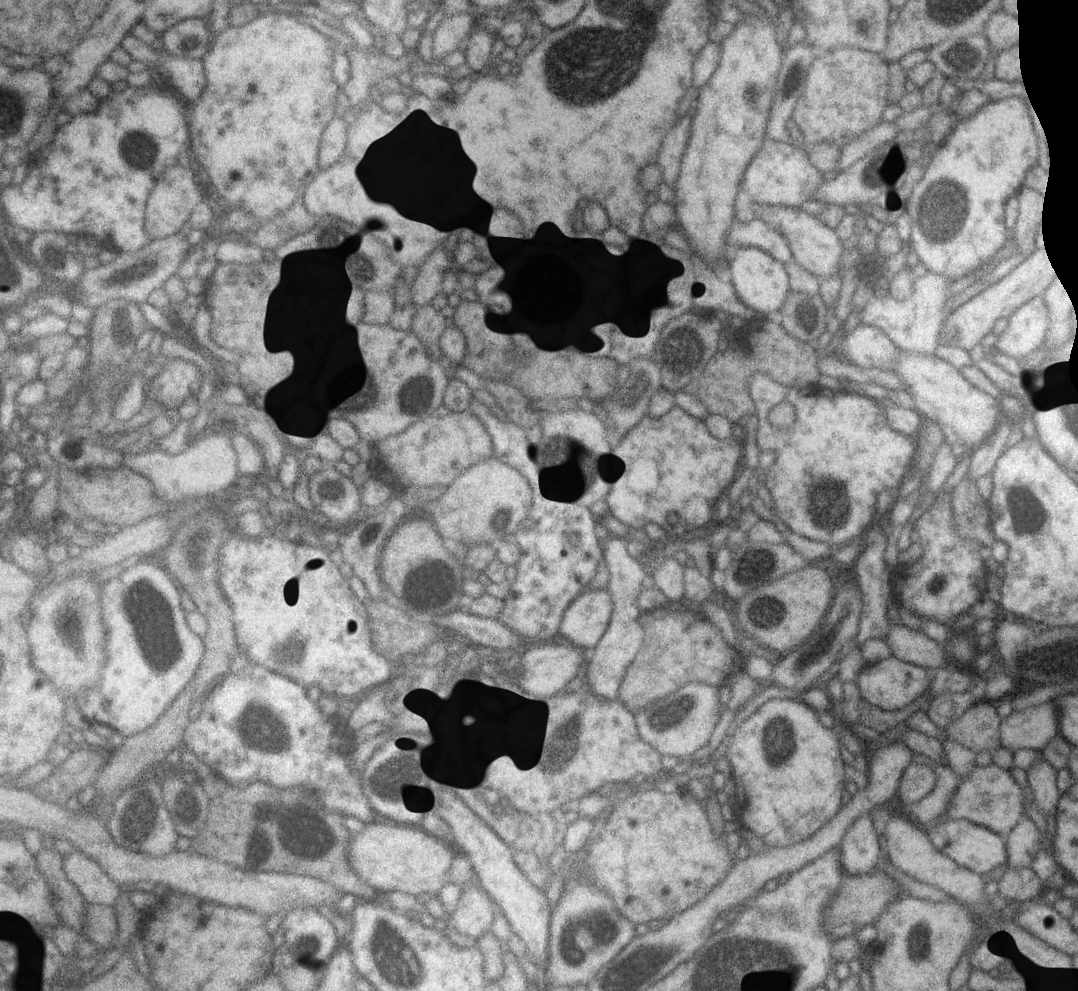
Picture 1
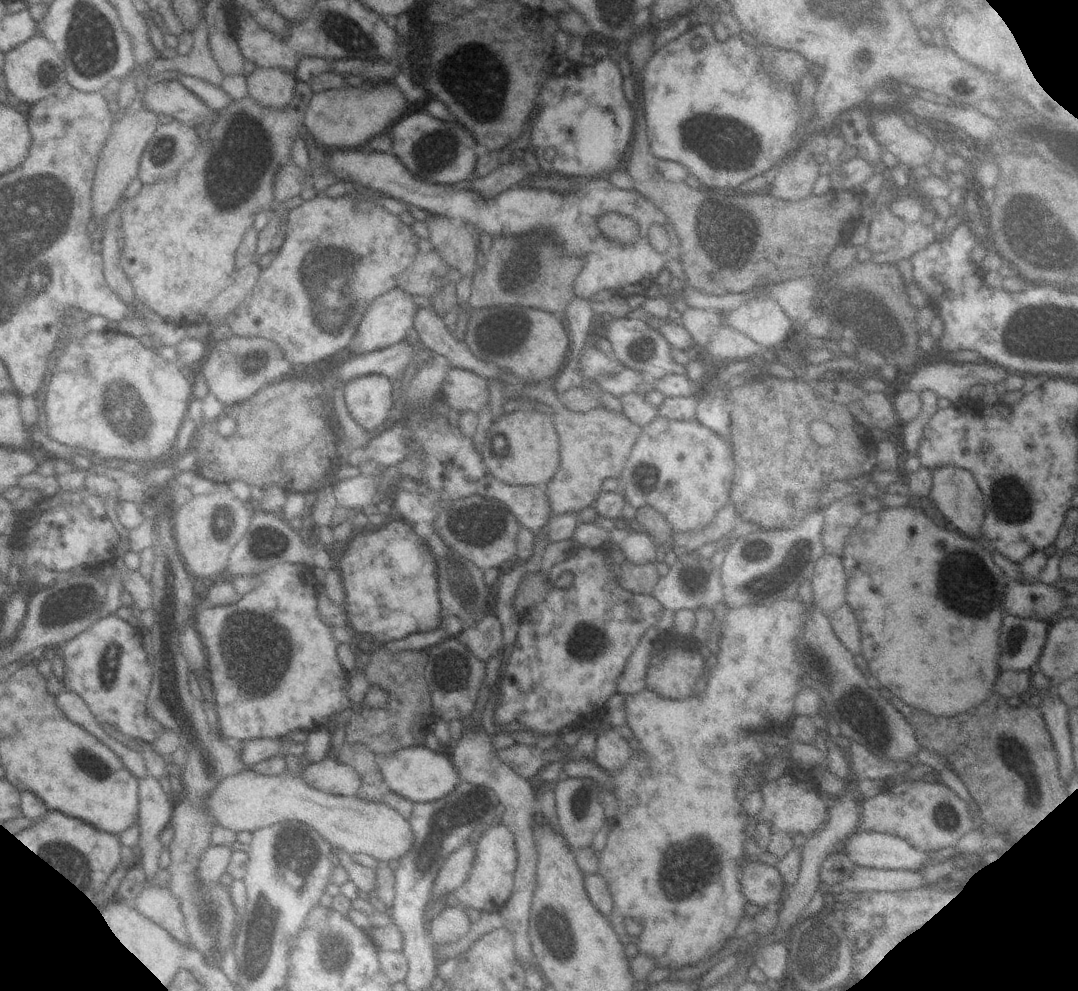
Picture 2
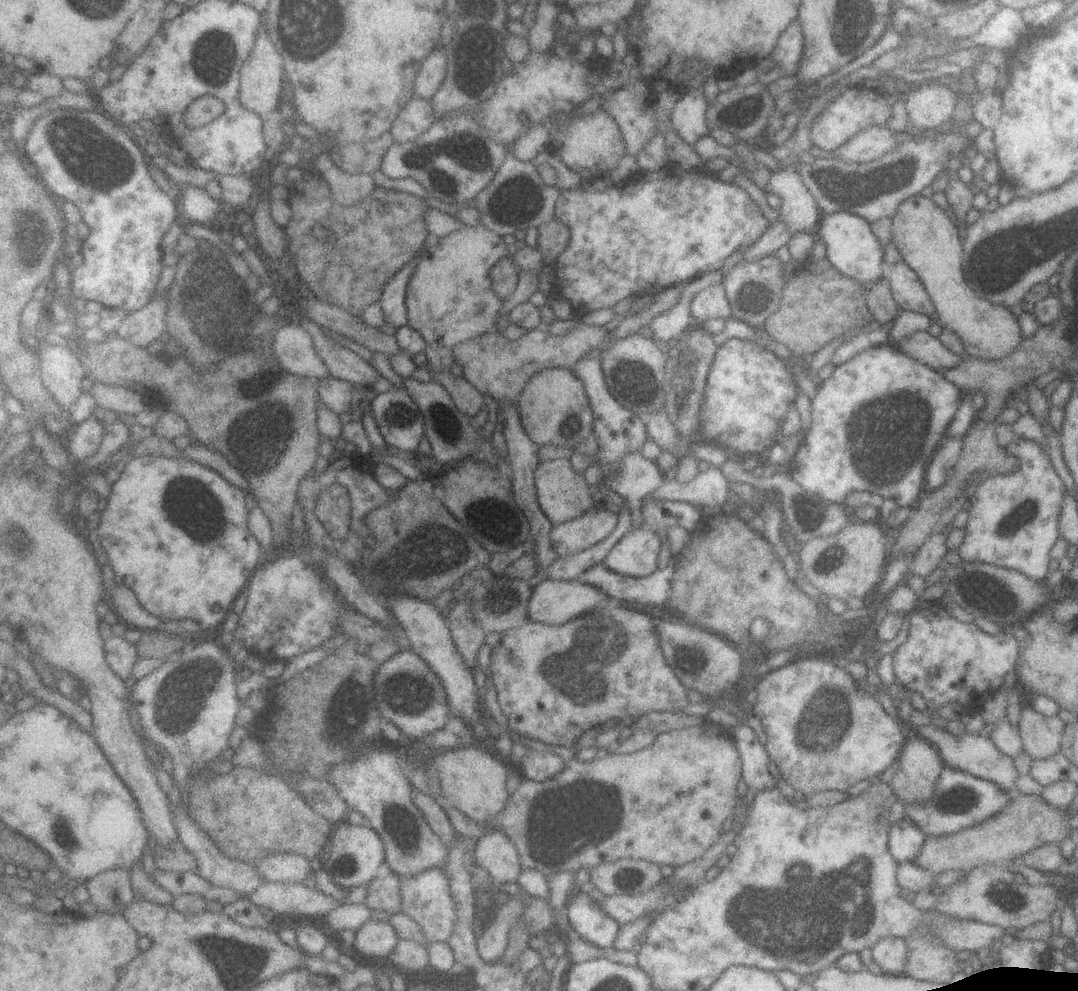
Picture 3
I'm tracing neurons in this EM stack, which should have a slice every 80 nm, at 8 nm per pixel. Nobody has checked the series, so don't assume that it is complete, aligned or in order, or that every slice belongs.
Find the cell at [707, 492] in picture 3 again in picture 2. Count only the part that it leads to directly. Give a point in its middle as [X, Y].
[355, 494]

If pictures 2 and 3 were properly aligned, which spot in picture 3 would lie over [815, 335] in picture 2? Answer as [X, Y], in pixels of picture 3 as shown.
[258, 305]

